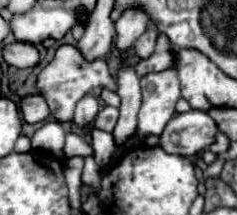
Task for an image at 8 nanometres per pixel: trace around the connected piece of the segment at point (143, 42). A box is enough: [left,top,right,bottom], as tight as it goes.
[135,29,157,59]

